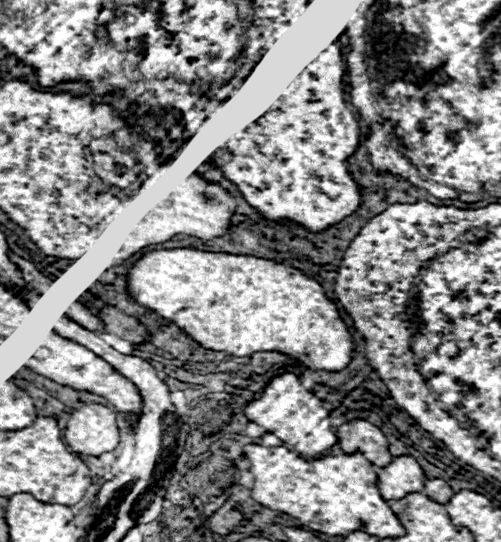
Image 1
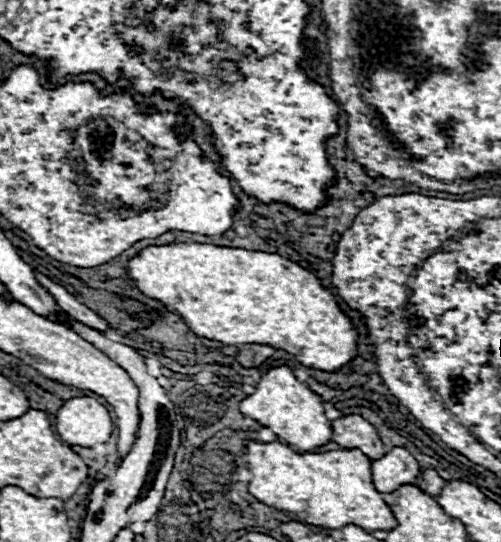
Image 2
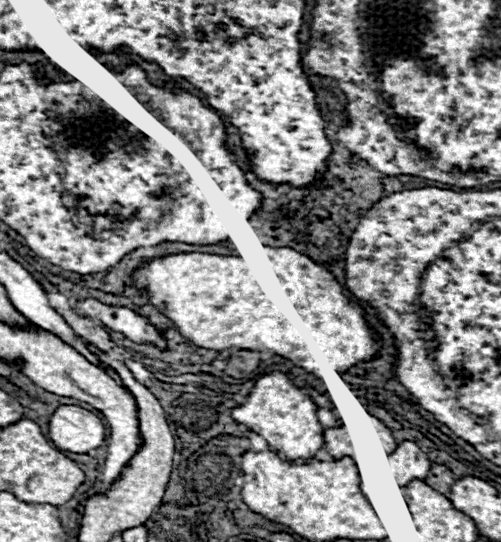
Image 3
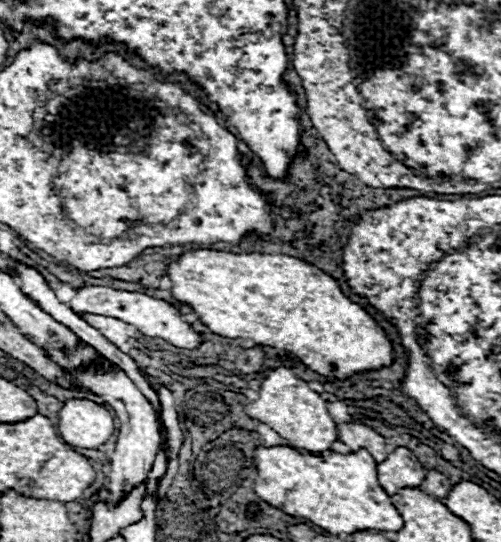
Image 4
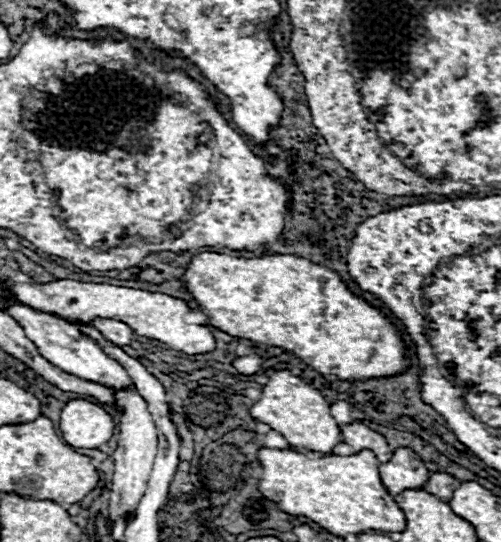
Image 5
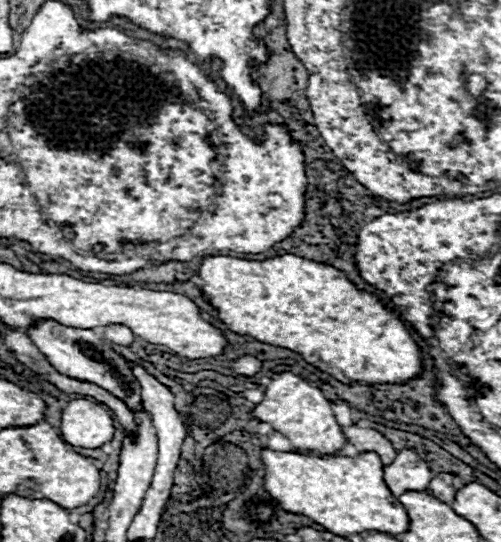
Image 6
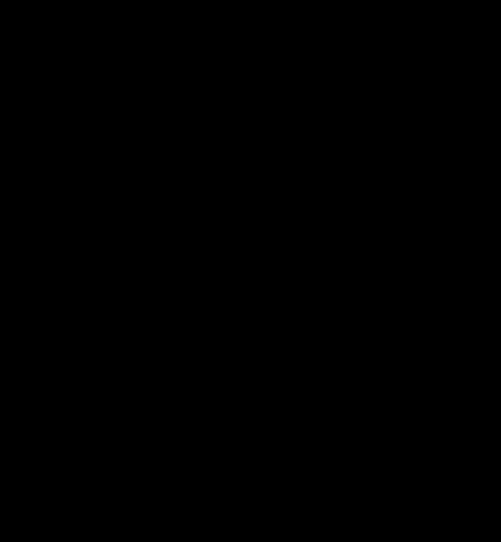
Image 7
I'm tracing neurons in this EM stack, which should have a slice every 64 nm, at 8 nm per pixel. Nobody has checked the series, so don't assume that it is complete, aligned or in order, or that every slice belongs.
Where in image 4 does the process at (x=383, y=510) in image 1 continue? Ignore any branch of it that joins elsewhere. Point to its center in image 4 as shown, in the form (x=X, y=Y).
(x=341, y=494)

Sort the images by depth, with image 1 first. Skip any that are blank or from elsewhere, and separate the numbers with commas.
1, 2, 3, 4, 5, 6

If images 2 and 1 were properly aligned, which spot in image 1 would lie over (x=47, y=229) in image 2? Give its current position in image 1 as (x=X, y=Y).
(x=41, y=223)

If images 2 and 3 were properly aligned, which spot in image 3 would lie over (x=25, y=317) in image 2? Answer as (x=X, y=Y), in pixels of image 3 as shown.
(x=16, y=324)

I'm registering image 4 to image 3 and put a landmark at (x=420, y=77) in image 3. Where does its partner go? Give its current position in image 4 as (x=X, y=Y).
(x=405, y=88)

